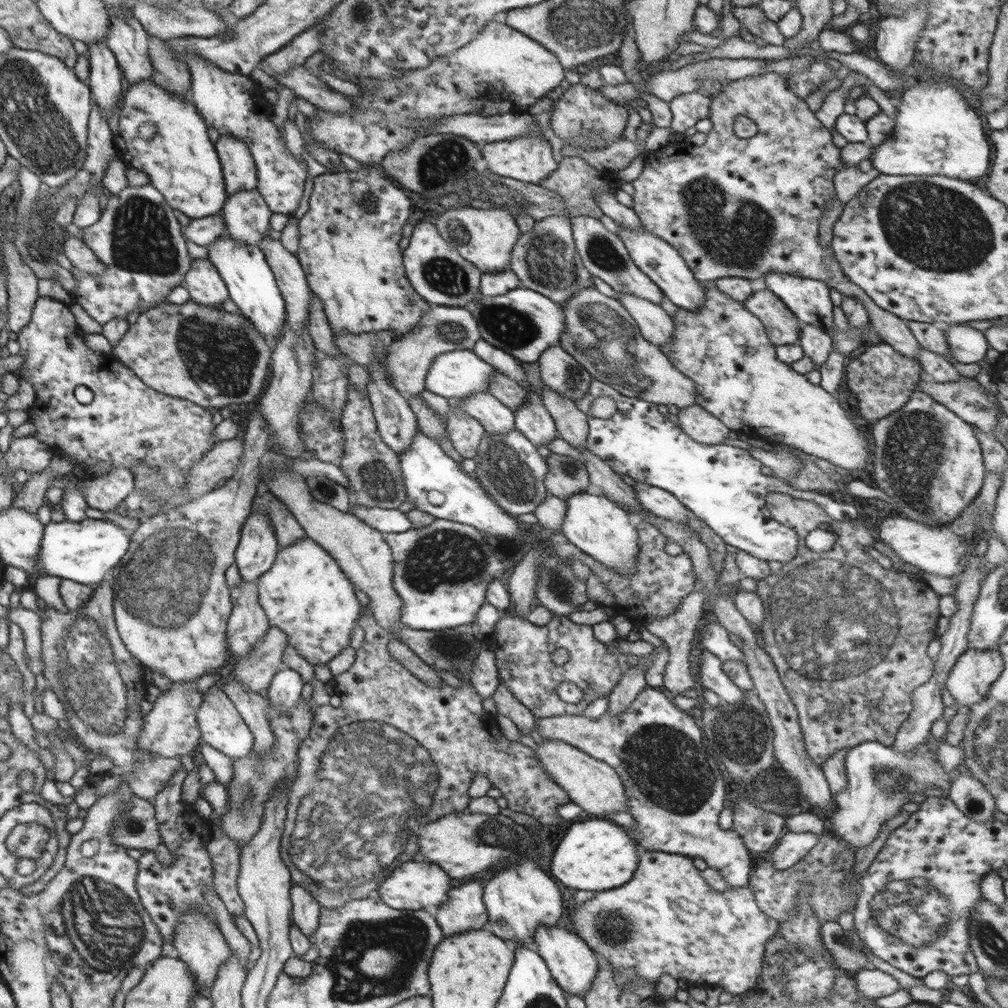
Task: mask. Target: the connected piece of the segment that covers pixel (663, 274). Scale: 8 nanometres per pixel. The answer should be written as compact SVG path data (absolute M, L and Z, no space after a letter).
M621 227L619 237L628 249L634 264L642 273L648 275L652 282L656 283L662 289L663 294L668 296L676 306L686 308L686 310L700 310L702 308L702 304L706 302L706 293L704 293L700 281L694 277L694 273L688 268L686 261L673 245L668 244L663 238L648 233L644 228L636 231Z

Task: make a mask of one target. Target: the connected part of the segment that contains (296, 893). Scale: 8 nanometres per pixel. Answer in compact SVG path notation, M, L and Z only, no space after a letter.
M292 884L290 890L292 913L291 923L299 928L301 934L310 938L317 932L321 907L316 898L302 886Z

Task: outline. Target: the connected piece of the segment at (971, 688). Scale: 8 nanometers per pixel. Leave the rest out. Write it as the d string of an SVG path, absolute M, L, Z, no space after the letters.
M968 648L958 656L946 688L957 704L970 708L976 702L982 702L1000 673L1004 670L1003 658L998 649L976 650Z

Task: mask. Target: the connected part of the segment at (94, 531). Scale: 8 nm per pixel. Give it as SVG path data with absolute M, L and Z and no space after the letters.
M104 519L50 521L43 529L38 560L45 575L58 576L93 588L109 578L112 568L128 552L128 546L131 546L130 532Z

